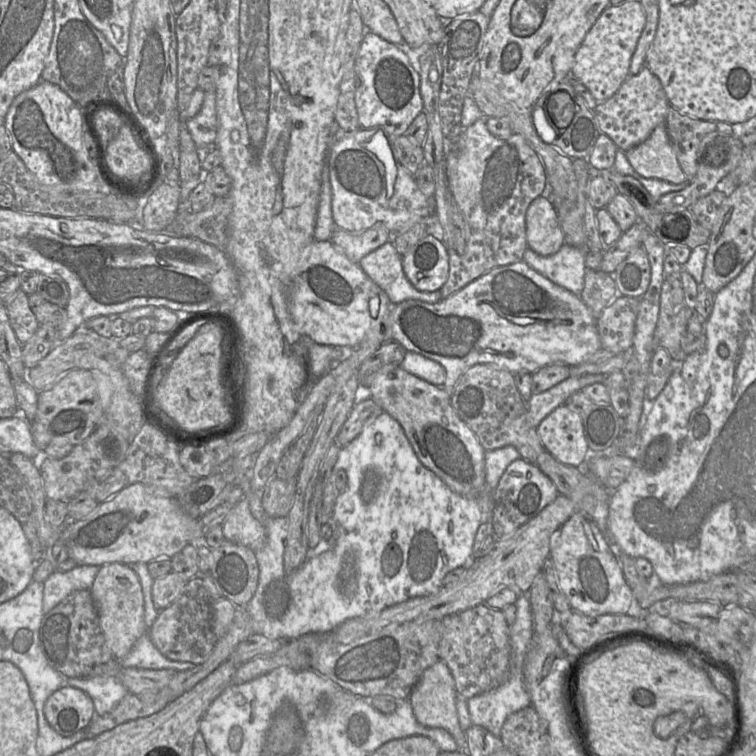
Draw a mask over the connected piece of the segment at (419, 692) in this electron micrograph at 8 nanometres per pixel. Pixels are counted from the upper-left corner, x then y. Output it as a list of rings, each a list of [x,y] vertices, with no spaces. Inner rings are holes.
[[[439,660],[427,668],[410,693],[409,701],[417,721],[426,727],[446,729],[455,739],[459,750],[467,752],[465,731],[462,730],[456,709],[457,690],[446,663]]]

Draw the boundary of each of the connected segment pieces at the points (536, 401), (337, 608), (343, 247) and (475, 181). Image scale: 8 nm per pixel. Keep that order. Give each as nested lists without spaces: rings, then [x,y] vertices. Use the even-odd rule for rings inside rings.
[[[598,374],[569,376],[544,392],[533,393],[527,403],[528,422],[536,428],[553,410],[565,404],[572,394],[581,391],[587,385],[604,382],[604,378],[604,375]]]
[[[382,410],[353,441],[340,449],[335,465],[335,470],[339,469],[345,470],[348,478],[345,489],[337,497],[330,519],[336,521],[339,526],[339,538],[335,545],[322,541],[313,552],[309,550],[307,560],[293,572],[287,572],[284,565],[284,552],[288,535],[287,516],[268,516],[262,507],[262,491],[247,495],[250,511],[263,524],[267,535],[263,547],[254,552],[259,566],[258,587],[252,599],[244,607],[251,617],[254,633],[270,639],[293,639],[309,633],[329,633],[347,620],[375,615],[389,606],[410,598],[436,592],[443,586],[443,578],[449,571],[463,566],[471,558],[476,532],[483,523],[479,496],[466,497],[455,493],[434,472],[425,467],[414,452],[402,426],[387,412]]]
[[[335,228],[330,241],[338,247],[352,262],[360,260],[391,239],[391,232],[386,228],[370,228],[359,233]]]
[[[482,117],[464,128],[454,141],[445,139],[446,173],[453,198],[470,229],[463,254],[449,253],[449,274],[439,290],[446,299],[493,268],[523,260],[528,248],[526,212],[547,183],[545,167],[537,153],[519,134],[507,139],[492,135]]]

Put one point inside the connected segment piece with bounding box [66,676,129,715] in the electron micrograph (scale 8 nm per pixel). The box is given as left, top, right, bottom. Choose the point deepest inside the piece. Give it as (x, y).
(106, 692)

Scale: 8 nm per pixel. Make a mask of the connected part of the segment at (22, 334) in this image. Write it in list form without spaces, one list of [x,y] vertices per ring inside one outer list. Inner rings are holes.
[[[20,288],[5,304],[11,327],[18,341],[23,345],[33,336],[40,325],[29,306],[28,294]]]

